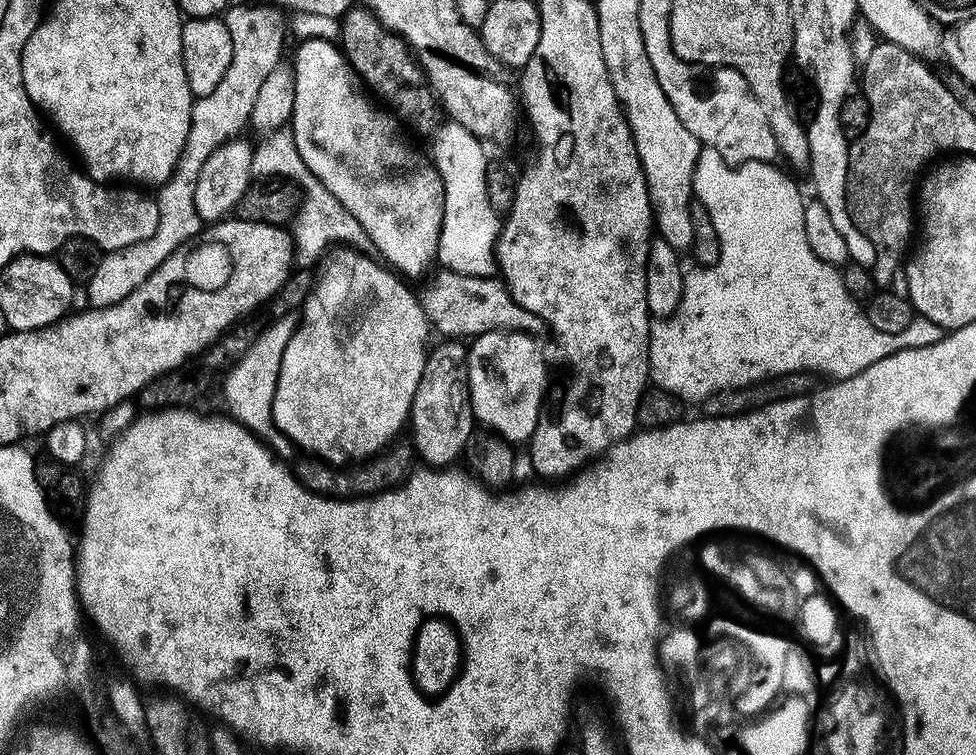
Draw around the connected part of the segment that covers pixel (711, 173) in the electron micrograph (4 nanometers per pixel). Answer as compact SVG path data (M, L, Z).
M701 147L700 157L696 163L698 169L698 187L695 189L694 196L699 203L706 206L706 210L710 214L710 222L714 222L714 230L718 230L718 242L720 243L720 257L718 262L709 264L707 266L696 266L693 267L693 272L689 271L684 277L684 289L682 290L682 302L678 306L678 310L672 315L671 318L656 318L651 321L648 329L648 370L650 373L650 380L655 387L661 388L664 392L673 392L676 396L679 396L681 401L689 402L688 400L696 400L696 402L702 402L709 396L711 392L717 392L718 390L730 390L731 388L745 388L747 384L758 384L766 380L772 379L774 376L781 376L782 374L790 374L791 372L811 372L817 377L820 376L832 376L833 381L845 380L850 378L854 374L858 374L862 370L866 370L870 366L874 366L874 362L878 362L882 358L886 358L890 354L895 352L901 352L903 348L921 348L922 346L930 346L934 342L938 342L942 335L942 329L938 327L934 322L925 320L923 318L915 318L910 322L910 326L907 326L906 330L902 331L902 334L886 334L882 333L881 330L875 329L868 321L868 313L863 307L853 298L850 293L846 290L844 285L843 275L838 271L837 265L827 264L822 262L822 258L818 258L814 254L814 250L810 250L810 242L806 242L806 229L802 226L802 214L804 213L804 205L806 203L805 197L800 197L800 192L796 189L796 184L787 176L784 172L779 172L775 163L764 163L762 161L746 161L744 164L740 164L736 167L728 165L722 160L722 158L713 150L707 147Z

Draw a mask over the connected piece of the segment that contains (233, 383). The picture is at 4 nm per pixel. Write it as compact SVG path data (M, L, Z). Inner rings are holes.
M291 311L280 318L273 319L260 332L246 354L229 367L230 372L224 380L225 411L233 420L247 426L260 439L274 430L272 410L277 380L280 377L281 360L298 324L297 311Z

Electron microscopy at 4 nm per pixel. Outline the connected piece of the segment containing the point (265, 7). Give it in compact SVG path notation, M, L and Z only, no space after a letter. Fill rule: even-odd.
M271 3L240 4L237 8L229 7L223 13L224 25L230 30L230 42L234 42L234 58L230 58L226 75L222 77L222 82L218 82L216 89L205 96L195 97L190 114L190 130L186 134L186 146L176 164L176 171L167 182L159 185L160 196L155 197L160 215L158 228L145 241L101 255L94 268L94 276L86 283L87 303L91 307L105 308L122 302L122 298L142 286L142 282L146 282L146 278L150 278L150 274L154 274L154 270L158 270L158 266L162 266L162 262L166 262L166 258L174 254L174 250L189 243L201 231L202 221L194 206L194 188L198 182L198 174L202 166L206 166L206 158L210 158L210 154L214 154L218 146L222 146L227 140L237 139L241 135L240 130L249 127L258 90L269 77L270 70L282 60L280 51L284 48L286 20L280 14L281 9Z

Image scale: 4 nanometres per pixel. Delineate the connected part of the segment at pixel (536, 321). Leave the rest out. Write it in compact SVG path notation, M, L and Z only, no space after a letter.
M440 270L423 292L421 290L418 299L429 325L435 331L437 328L444 338L475 338L492 331L540 334L546 328L544 319L518 304L503 279L492 276L471 276Z

